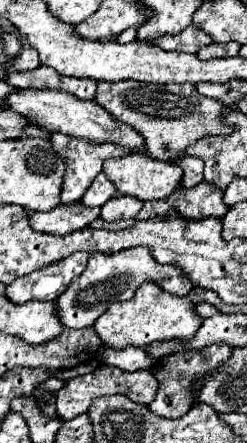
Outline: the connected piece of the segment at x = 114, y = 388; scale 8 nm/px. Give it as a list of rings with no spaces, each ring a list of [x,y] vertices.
[[[99,366],[93,376],[85,374],[85,376],[79,376],[79,378],[73,378],[73,380],[67,380],[63,384],[63,388],[55,394],[55,408],[57,408],[57,416],[61,420],[73,420],[81,414],[85,414],[91,406],[91,402],[99,396],[109,396],[109,394],[123,394],[127,396],[129,400],[137,402],[137,404],[143,404],[143,406],[149,406],[155,396],[157,396],[157,380],[151,372],[125,372],[125,370],[119,370],[115,366]]]

